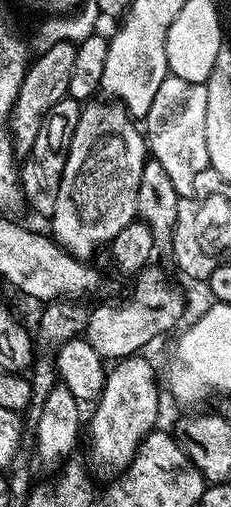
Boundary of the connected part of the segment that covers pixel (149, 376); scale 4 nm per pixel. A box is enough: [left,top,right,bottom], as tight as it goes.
[88,354,159,478]

